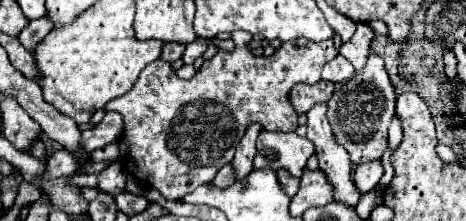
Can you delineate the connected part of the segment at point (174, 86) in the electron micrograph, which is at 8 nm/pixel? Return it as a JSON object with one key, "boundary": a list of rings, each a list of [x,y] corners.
{"boundary":[[[237,30],[231,33],[231,40],[235,42],[235,50],[219,50],[211,60],[203,62],[201,72],[197,72],[191,80],[181,80],[171,70],[171,66],[163,60],[151,62],[147,66],[131,92],[123,98],[111,100],[105,110],[115,110],[123,116],[125,128],[119,138],[121,148],[121,164],[125,166],[131,176],[135,176],[141,184],[155,188],[167,200],[181,200],[185,194],[193,192],[201,184],[209,184],[215,174],[233,160],[235,148],[243,138],[249,124],[259,122],[265,130],[271,132],[295,132],[297,112],[291,108],[289,92],[295,84],[317,84],[321,80],[323,66],[337,56],[333,40],[325,42],[311,42],[305,38],[297,38],[291,42],[283,42],[273,56],[253,56],[248,43],[253,35],[249,32]]]}

